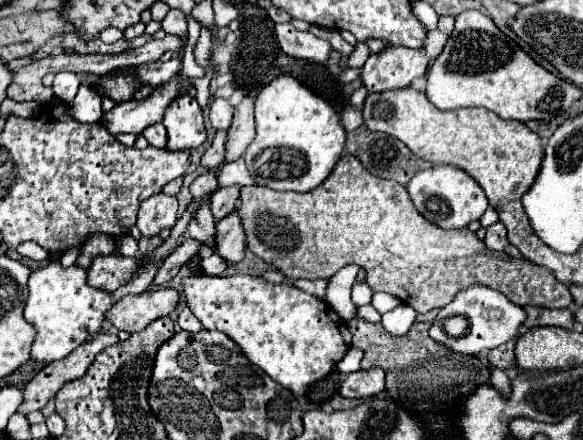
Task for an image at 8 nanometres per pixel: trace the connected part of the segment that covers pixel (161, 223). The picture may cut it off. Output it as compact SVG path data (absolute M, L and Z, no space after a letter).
M166 193L152 195L140 203L138 229L144 237L154 237L162 229L170 229L176 223L178 199Z

